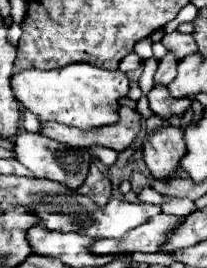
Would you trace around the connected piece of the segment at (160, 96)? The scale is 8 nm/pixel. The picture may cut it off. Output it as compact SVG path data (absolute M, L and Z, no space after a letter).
M155 86L151 92L149 92L149 106L151 110L161 116L161 118L171 118L173 114L175 116L183 116L189 108L191 108L191 100L175 100L167 88L163 86Z

